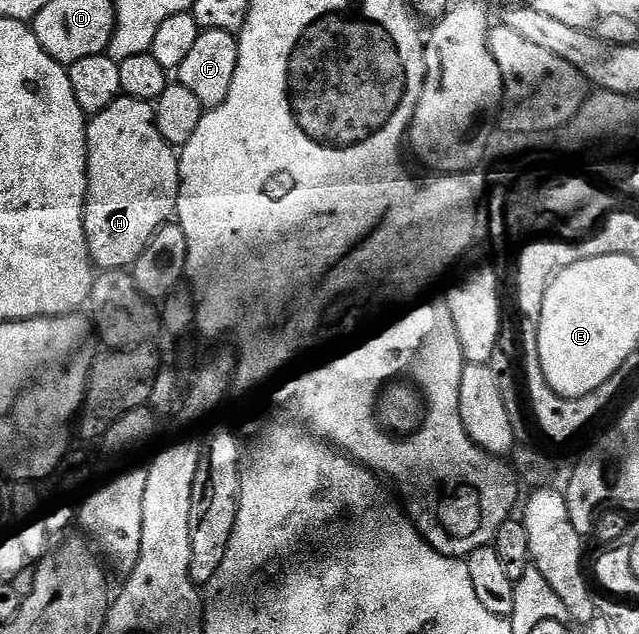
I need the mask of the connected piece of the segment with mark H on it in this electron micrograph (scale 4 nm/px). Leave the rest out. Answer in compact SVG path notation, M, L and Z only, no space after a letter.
M120 97L116 101L112 101L112 105L108 105L108 109L104 109L104 113L93 116L86 128L86 176L88 177L88 189L86 190L86 208L84 209L84 233L88 237L90 259L93 261L95 268L102 271L124 271L133 268L135 261L144 253L148 241L152 241L154 234L164 224L171 222L175 218L178 210L179 156L176 154L175 148L171 147L168 141L164 141L164 137L156 125L154 108L154 103L145 103L144 101Z

